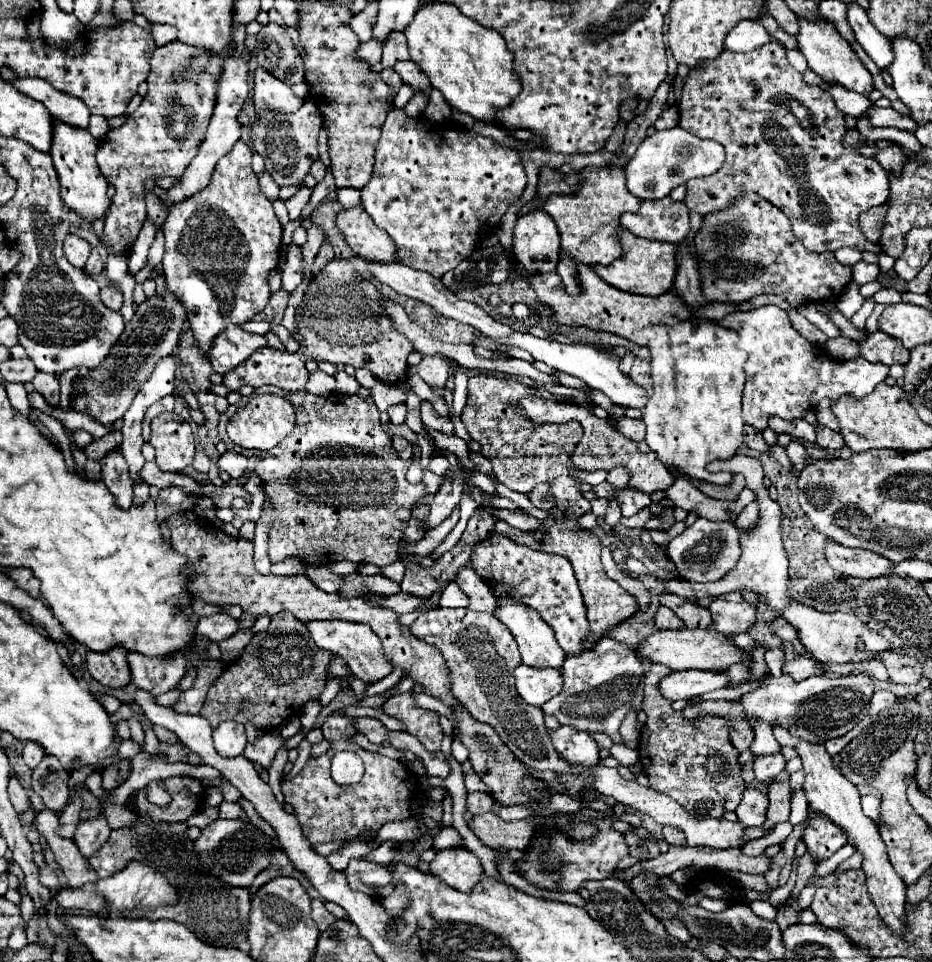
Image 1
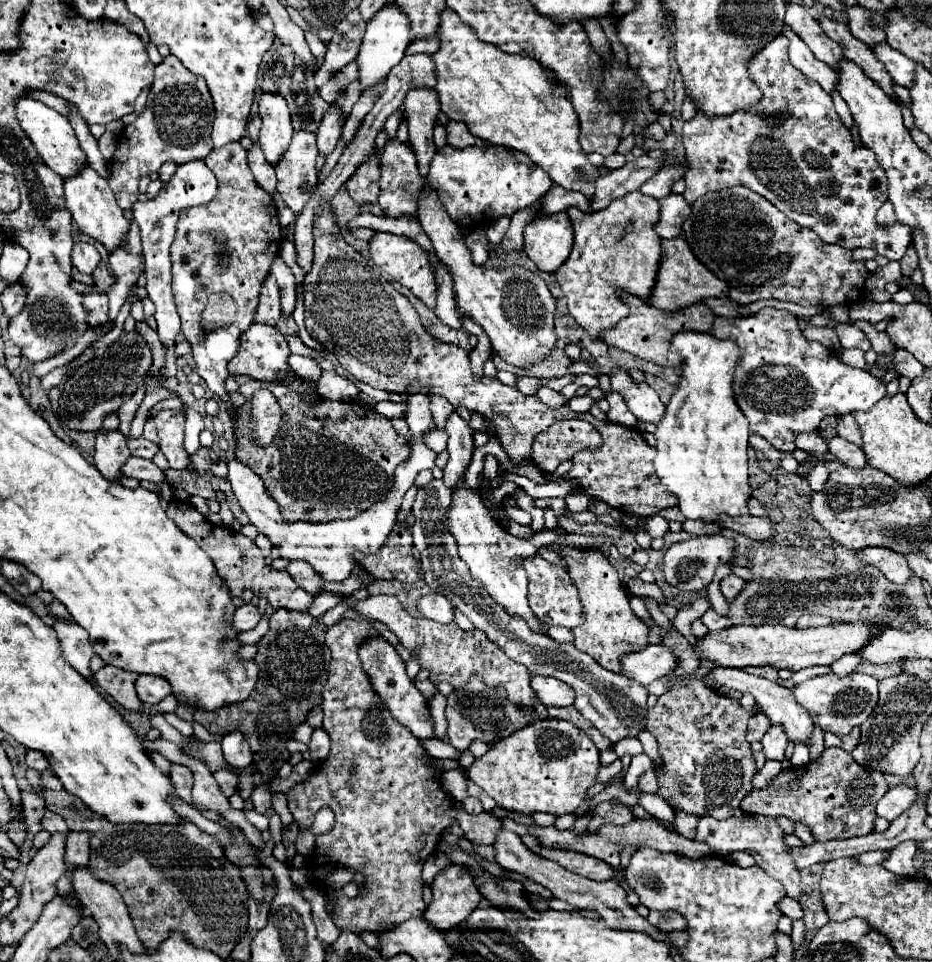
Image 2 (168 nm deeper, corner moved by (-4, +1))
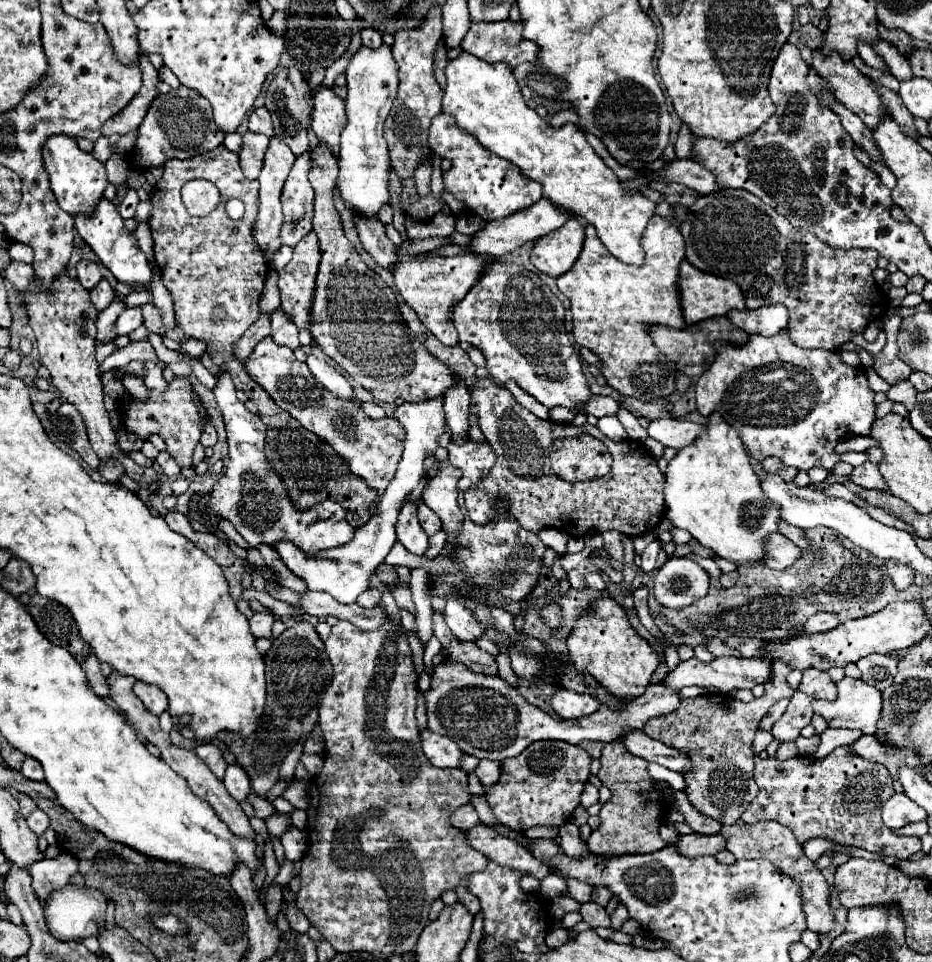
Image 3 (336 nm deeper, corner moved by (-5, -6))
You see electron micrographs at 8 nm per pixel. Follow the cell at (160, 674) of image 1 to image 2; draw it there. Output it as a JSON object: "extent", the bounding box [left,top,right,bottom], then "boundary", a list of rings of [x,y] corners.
{"extent":[135,675,171,705],"boundary":[[[139,675],[137,683],[135,683],[135,689],[137,689],[139,699],[145,705],[155,705],[171,693],[169,683],[163,677],[153,677],[153,675]]]}

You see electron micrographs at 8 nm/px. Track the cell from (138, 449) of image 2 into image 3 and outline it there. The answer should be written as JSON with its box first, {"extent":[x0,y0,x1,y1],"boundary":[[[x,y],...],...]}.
{"extent":[154,452,180,476],"boundary":[[[160,452],[158,456],[156,456],[156,460],[154,460],[156,464],[160,464],[160,468],[162,468],[162,472],[164,474],[168,474],[168,476],[176,476],[178,472],[180,472],[180,468],[178,468],[178,464],[166,454],[166,452]]]}

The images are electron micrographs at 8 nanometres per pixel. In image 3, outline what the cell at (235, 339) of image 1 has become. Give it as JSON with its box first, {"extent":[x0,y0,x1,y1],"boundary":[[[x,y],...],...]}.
{"extent":[244,336,404,496],"boundary":[[[272,336],[262,338],[254,346],[252,354],[244,360],[244,368],[248,376],[256,384],[260,384],[282,410],[296,418],[306,430],[312,430],[322,440],[326,440],[350,464],[350,470],[356,476],[364,478],[370,488],[374,488],[378,496],[382,496],[382,490],[394,476],[402,456],[404,434],[402,426],[398,426],[394,418],[372,420],[362,412],[360,402],[346,402],[334,398],[328,390],[316,384],[314,374],[310,372],[306,362],[298,362],[292,348],[274,344]]]}

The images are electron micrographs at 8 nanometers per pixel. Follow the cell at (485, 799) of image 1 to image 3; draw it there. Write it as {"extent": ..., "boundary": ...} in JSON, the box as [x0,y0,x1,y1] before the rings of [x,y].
{"extent":[452,804,480,830],"boundary":[[[464,804],[452,814],[452,826],[460,828],[460,830],[470,830],[476,824],[480,824],[480,818],[478,818],[478,812],[474,810],[472,804]]]}

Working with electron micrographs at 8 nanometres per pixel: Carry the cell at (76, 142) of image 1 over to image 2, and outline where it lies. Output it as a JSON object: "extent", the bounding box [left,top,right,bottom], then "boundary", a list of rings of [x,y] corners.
{"extent":[65,167,129,253],"boundary":[[[91,167],[81,169],[79,175],[71,177],[65,181],[65,205],[71,211],[71,217],[75,225],[89,237],[97,239],[99,243],[105,245],[109,253],[117,251],[125,243],[125,235],[129,231],[129,219],[123,215],[121,207],[115,201],[113,191],[109,189],[107,179],[99,177]]]}

